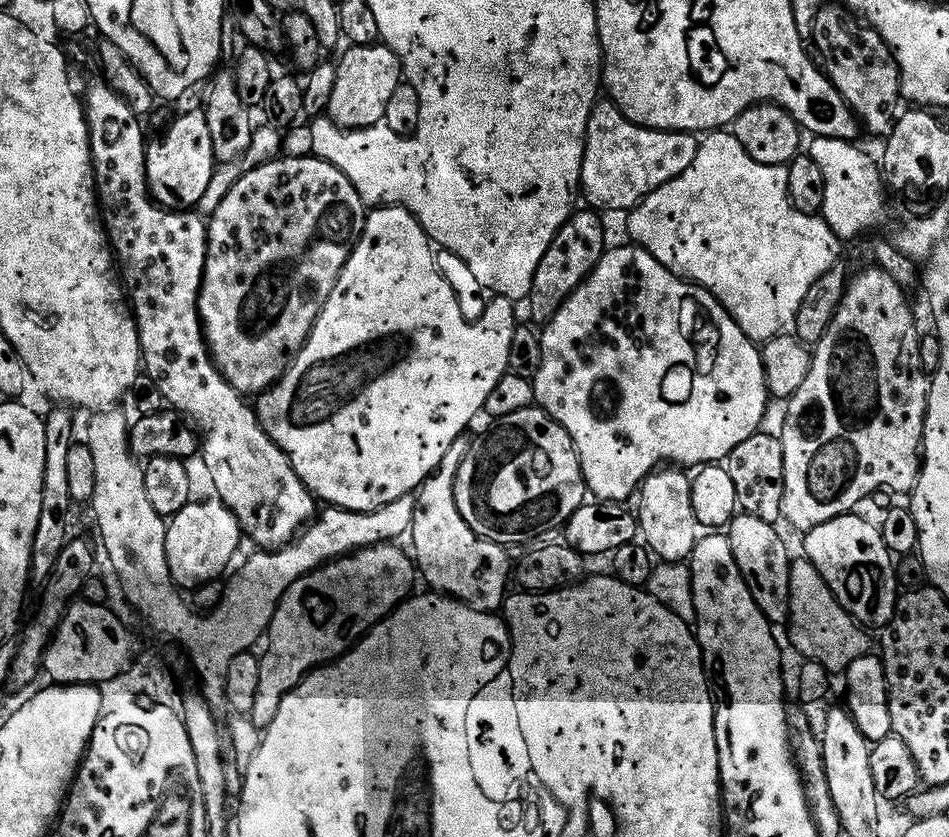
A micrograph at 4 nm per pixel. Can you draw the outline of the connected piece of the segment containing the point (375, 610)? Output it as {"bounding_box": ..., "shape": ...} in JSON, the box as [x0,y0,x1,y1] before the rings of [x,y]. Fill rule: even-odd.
{"bounding_box":[250,542,418,728],"shape":[[[389,542],[359,549],[332,561],[331,564],[325,564],[322,570],[303,576],[298,582],[294,582],[294,586],[290,586],[290,590],[280,599],[280,605],[276,607],[272,624],[266,633],[268,649],[262,652],[262,678],[258,681],[258,694],[254,698],[254,710],[250,717],[255,728],[268,728],[270,722],[274,722],[278,715],[278,706],[282,706],[282,698],[286,698],[290,690],[298,687],[317,668],[323,668],[324,665],[346,655],[367,634],[372,625],[391,616],[409,599],[413,591],[412,583],[418,580],[418,569],[413,557],[407,551],[404,553],[396,547],[400,546]]]}

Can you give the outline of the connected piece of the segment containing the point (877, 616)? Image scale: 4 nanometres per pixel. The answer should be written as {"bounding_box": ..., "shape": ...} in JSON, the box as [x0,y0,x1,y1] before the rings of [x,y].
{"bounding_box":[803,514,898,630],"shape":[[[845,514],[830,522],[822,522],[818,526],[814,526],[814,530],[806,533],[803,540],[803,555],[818,570],[818,574],[822,574],[826,586],[830,586],[830,590],[836,595],[836,601],[852,615],[857,624],[867,626],[869,629],[880,630],[892,621],[898,599],[896,564],[880,529],[875,528],[862,517]]]}

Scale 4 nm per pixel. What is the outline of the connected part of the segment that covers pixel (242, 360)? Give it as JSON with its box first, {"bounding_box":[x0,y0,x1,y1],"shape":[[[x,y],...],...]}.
{"bounding_box":[200,154,366,393],"shape":[[[280,154],[275,159],[268,159],[264,164],[246,173],[226,194],[226,198],[222,199],[221,206],[210,217],[208,265],[204,271],[204,285],[200,288],[200,320],[204,326],[213,361],[223,369],[228,379],[237,388],[245,393],[256,391],[259,393],[261,390],[267,389],[277,379],[278,369],[285,363],[286,358],[299,352],[300,347],[307,342],[310,330],[314,326],[322,306],[326,306],[326,298],[330,298],[350,254],[356,249],[356,243],[364,233],[365,219],[366,205],[356,187],[348,181],[346,174],[342,174],[342,170],[338,170],[330,162],[321,160],[315,154],[310,156]]]}

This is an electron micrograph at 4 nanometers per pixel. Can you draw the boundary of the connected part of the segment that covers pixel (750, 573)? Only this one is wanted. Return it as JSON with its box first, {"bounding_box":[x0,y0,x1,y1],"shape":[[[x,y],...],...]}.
{"bounding_box":[726,514,793,626],"shape":[[[740,514],[726,532],[734,550],[734,562],[738,562],[738,570],[750,594],[754,594],[754,602],[758,602],[758,610],[762,610],[762,614],[773,626],[787,625],[792,611],[790,578],[793,557],[788,556],[788,548],[780,537],[780,530],[775,524],[762,522],[762,518]]]}

